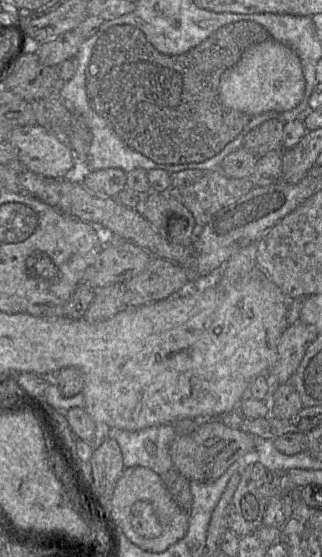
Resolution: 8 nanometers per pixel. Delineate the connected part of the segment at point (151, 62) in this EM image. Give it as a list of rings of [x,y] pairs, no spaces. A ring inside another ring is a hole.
[[[237,21],[219,28],[198,46],[181,55],[158,52],[136,27],[119,25],[102,32],[86,68],[90,107],[105,119],[132,149],[157,164],[177,165],[206,161],[233,141],[253,116],[225,106],[219,94],[222,75],[235,66],[254,45],[271,39],[269,32],[253,21]]]

